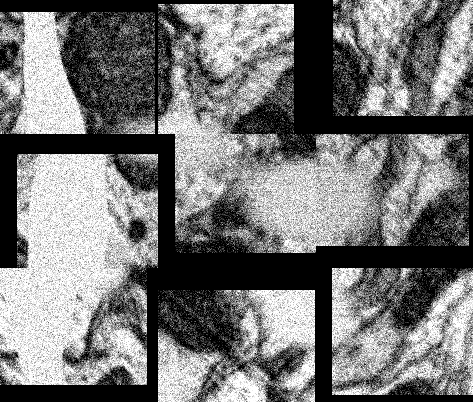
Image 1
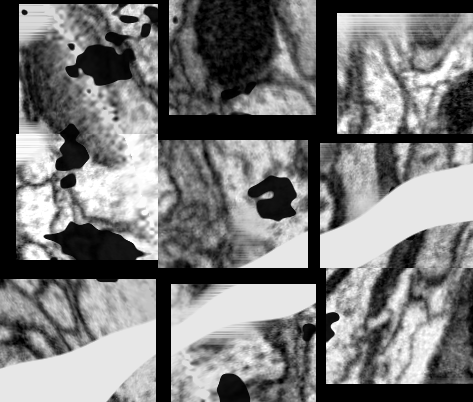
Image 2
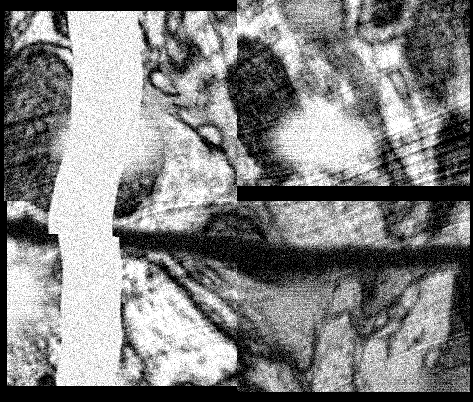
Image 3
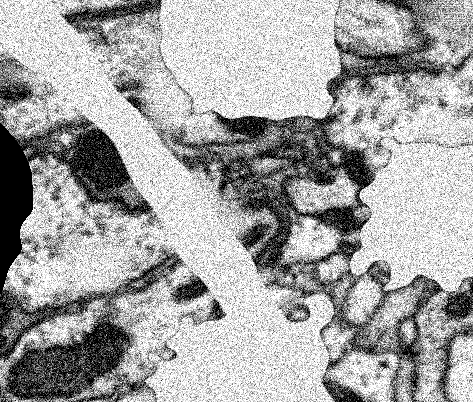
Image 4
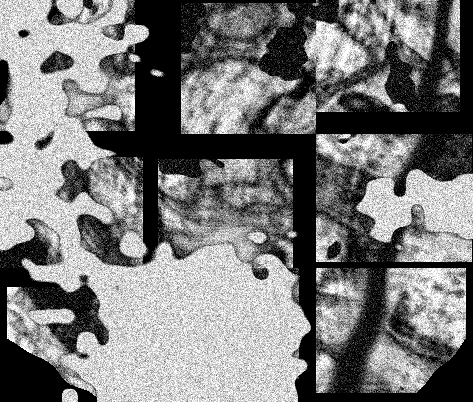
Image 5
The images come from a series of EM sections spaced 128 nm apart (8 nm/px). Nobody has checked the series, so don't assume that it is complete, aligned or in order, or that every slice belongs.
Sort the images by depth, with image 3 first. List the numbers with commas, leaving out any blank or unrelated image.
3, 1, 2, 5, 4

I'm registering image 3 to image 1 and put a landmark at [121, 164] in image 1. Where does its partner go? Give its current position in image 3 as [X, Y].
[41, 201]

